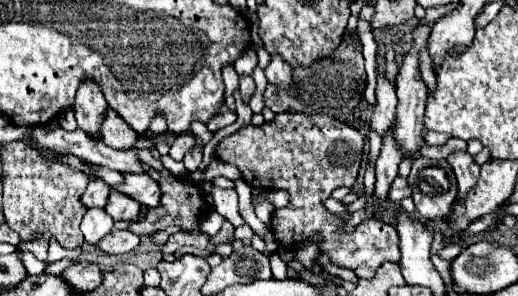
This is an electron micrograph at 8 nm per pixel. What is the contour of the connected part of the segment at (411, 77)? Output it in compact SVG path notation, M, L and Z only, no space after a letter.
M419 23L413 27L413 49L409 53L405 53L403 65L399 67L397 81L395 81L399 105L397 105L397 119L395 119L393 131L395 131L395 139L401 145L403 155L413 155L413 157L419 155L419 149L423 145L423 129L425 129L423 127L423 107L427 101L427 87L425 87L425 83L421 79L421 71L419 71L419 53L421 53L421 49L427 47L429 33L431 33L431 27L425 23Z

